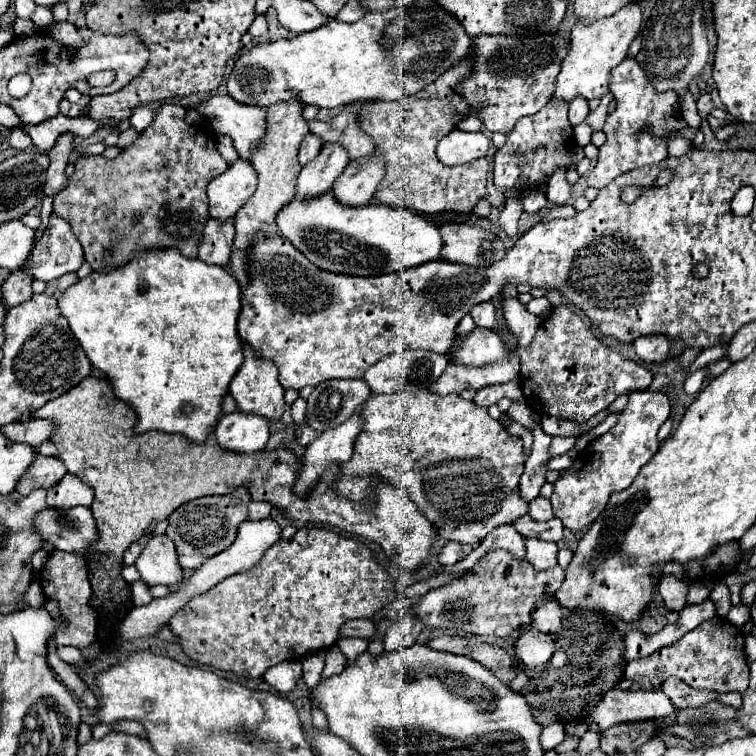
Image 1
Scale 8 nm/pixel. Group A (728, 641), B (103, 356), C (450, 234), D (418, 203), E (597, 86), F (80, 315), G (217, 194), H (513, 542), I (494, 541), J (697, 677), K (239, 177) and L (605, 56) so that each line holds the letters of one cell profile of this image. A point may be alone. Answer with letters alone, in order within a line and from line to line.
A J
B F
C
D
E L
G K
H I

